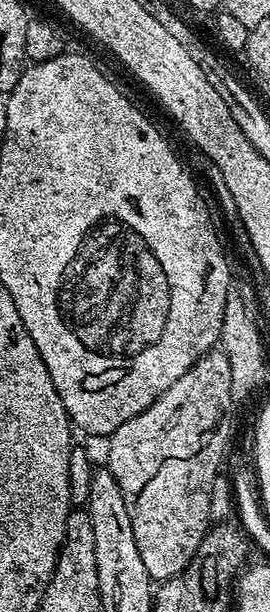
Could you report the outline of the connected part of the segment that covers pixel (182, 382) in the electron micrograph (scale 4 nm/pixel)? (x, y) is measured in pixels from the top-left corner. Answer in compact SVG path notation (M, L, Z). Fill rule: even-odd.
M215 348L196 360L140 416L124 420L109 435L108 469L120 484L120 492L124 492L136 548L140 548L144 568L155 583L176 577L211 529L212 484L220 476L231 445L234 397L232 364L221 349Z

